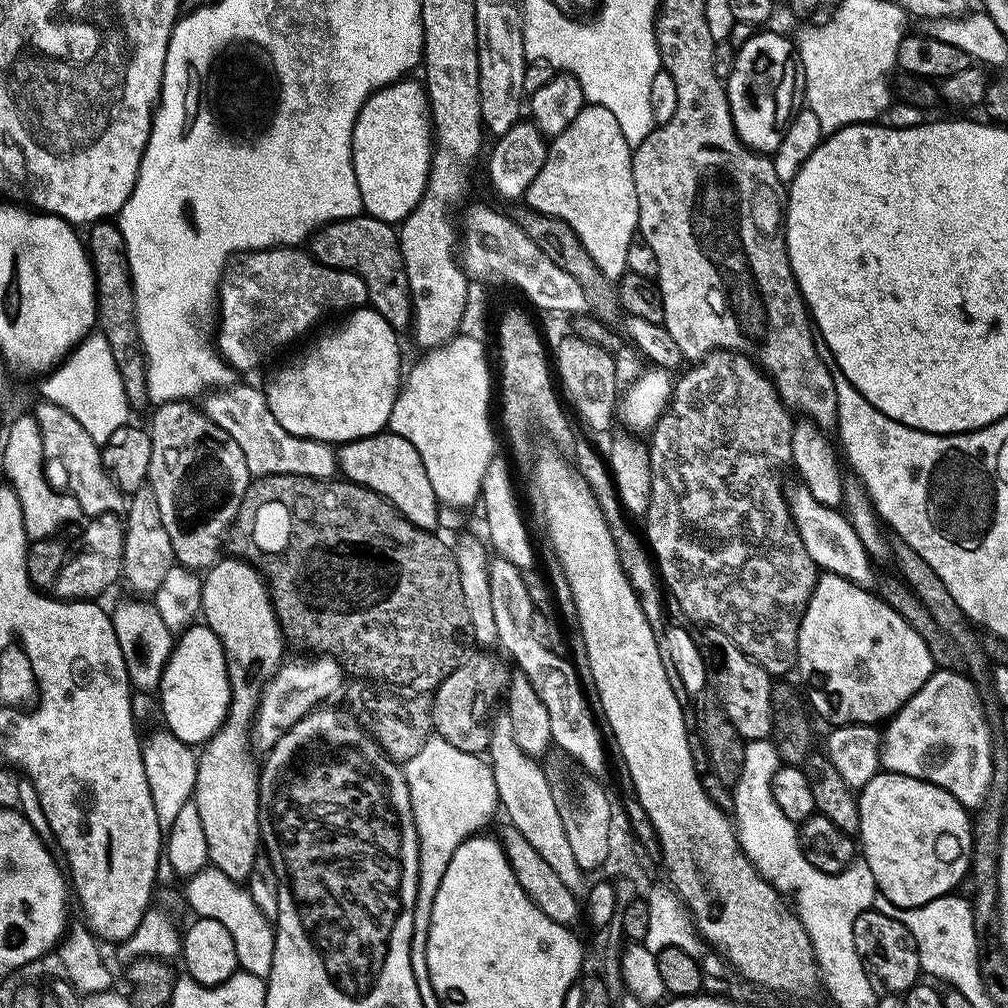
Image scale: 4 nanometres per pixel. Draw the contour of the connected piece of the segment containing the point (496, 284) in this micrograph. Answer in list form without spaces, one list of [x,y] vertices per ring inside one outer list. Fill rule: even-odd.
[[[484,204],[472,207],[462,220],[462,245],[460,248],[461,267],[468,276],[470,282],[482,283],[485,286],[496,290],[510,286],[520,290],[529,300],[529,305],[534,304],[538,309],[556,314],[561,312],[567,318],[575,318],[585,315],[589,311],[590,303],[586,296],[586,290],[562,270],[556,260],[552,260],[543,248],[530,240],[528,234],[518,227],[507,213],[502,214]]]

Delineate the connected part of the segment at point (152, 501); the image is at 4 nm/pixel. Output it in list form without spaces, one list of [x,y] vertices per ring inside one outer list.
[[[145,486],[131,493],[126,504],[126,527],[124,529],[124,575],[123,579],[136,594],[155,594],[167,572],[177,563],[170,534],[162,526],[162,510],[158,510],[158,498]]]

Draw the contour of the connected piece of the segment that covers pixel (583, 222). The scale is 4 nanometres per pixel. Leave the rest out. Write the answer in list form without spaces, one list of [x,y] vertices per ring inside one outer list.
[[[585,106],[573,125],[551,141],[544,172],[532,183],[526,197],[528,208],[570,226],[586,253],[594,258],[594,266],[613,282],[629,272],[630,246],[637,243],[640,231],[633,155],[618,118],[605,108]]]

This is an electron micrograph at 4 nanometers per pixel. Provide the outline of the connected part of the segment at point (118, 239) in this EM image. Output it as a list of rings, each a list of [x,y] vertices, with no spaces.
[[[101,222],[91,225],[89,236],[86,236],[86,247],[92,258],[92,269],[96,271],[96,323],[99,335],[110,342],[110,350],[114,353],[114,362],[118,366],[118,374],[122,374],[122,386],[126,390],[126,398],[133,409],[149,407],[148,403],[148,359],[144,357],[142,334],[138,330],[136,317],[136,291],[132,285],[132,271],[128,265],[126,242],[122,238],[119,227],[112,222]]]

